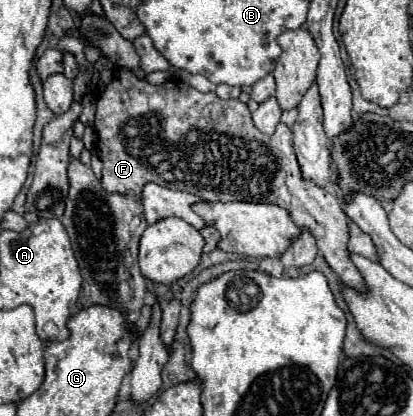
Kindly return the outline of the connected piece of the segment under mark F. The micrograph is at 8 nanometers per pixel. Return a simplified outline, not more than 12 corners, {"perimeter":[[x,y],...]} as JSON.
{"perimeter":[[127,69],[97,101],[101,185],[285,207],[343,285],[341,201],[285,123]]}

